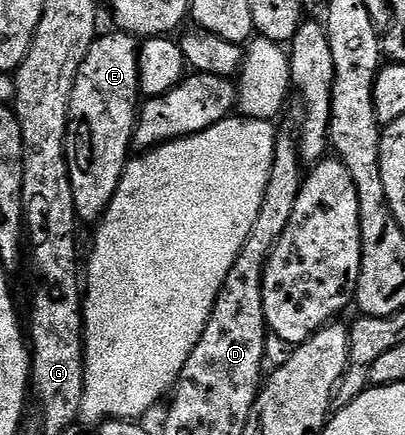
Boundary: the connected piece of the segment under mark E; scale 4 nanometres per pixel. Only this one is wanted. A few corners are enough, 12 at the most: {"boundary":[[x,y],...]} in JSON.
{"boundary":[[102,33],[71,88],[65,155],[100,222],[134,149],[138,39]]}

